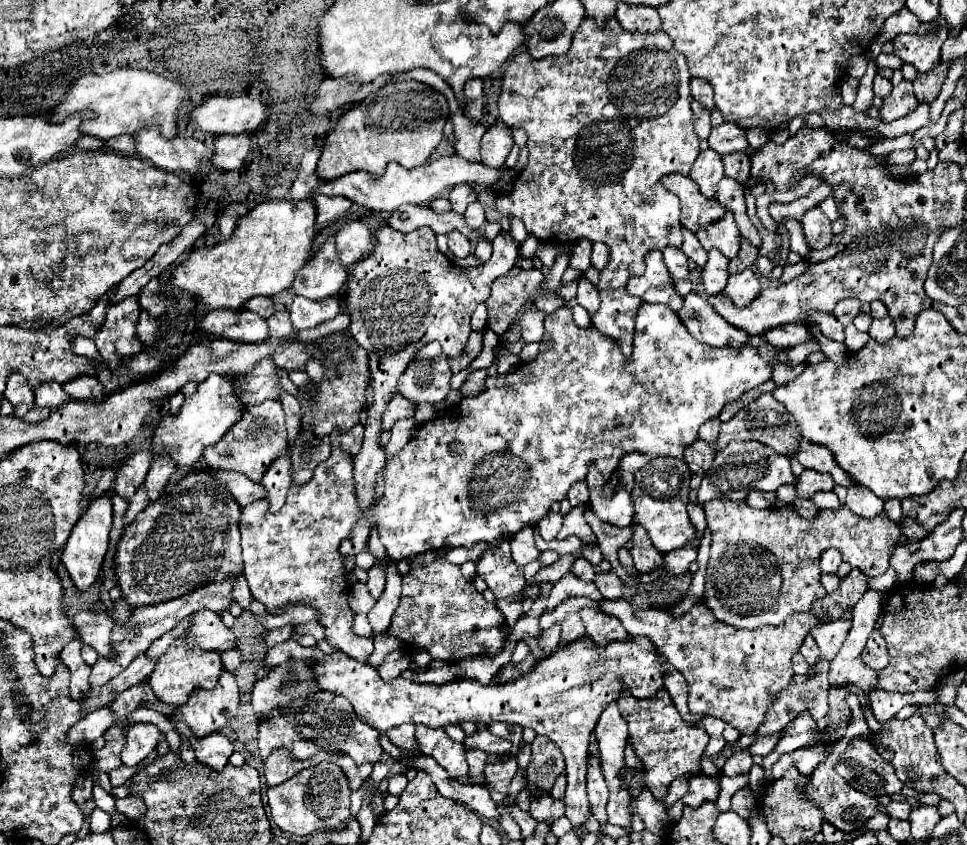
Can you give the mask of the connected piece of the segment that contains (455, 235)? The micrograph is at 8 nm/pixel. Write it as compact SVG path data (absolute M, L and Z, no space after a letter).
M456 230L448 234L448 246L450 246L450 250L454 252L456 258L464 258L464 256L470 254L470 242L468 242L468 238L464 234L456 232Z

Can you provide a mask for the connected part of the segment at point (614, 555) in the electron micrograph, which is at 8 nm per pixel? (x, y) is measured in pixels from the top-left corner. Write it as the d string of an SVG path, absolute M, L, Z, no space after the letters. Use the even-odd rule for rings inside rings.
M586 510L586 518L588 518L588 524L592 526L592 530L594 530L596 538L598 538L598 548L600 548L602 556L604 556L606 560L609 560L612 571L616 572L627 586L638 588L639 585L630 579L626 570L620 566L618 560L618 550L620 550L622 546L626 546L626 544L632 540L634 530L632 530L632 528L608 526L608 524L600 522L600 520L594 516L592 510Z

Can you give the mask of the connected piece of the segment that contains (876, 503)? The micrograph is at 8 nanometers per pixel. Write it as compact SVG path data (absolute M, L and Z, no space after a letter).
M857 484L848 488L845 504L862 518L874 518L884 510L884 500L876 498L876 494L872 494L868 488Z

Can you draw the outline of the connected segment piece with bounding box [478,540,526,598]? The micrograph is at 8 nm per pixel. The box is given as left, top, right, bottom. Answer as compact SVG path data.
M504 540L496 552L488 552L478 562L478 576L486 580L496 598L510 596L526 586L522 568L514 564L510 556L510 544Z

